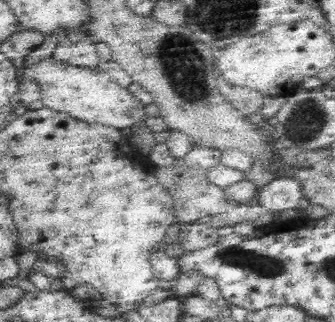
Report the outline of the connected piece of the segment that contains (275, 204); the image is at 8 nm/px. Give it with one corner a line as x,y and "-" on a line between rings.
299,177
277,178
263,187
257,205
264,212
276,214
298,208
303,199
303,183

